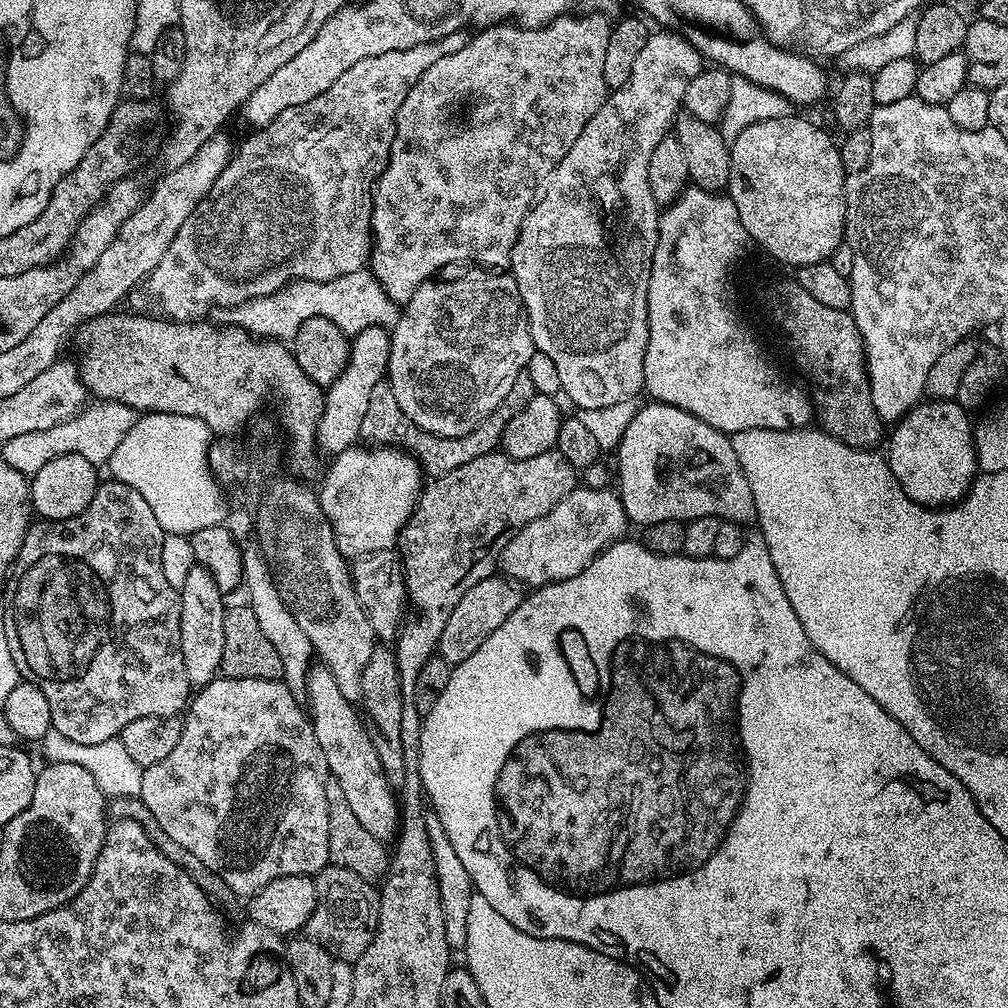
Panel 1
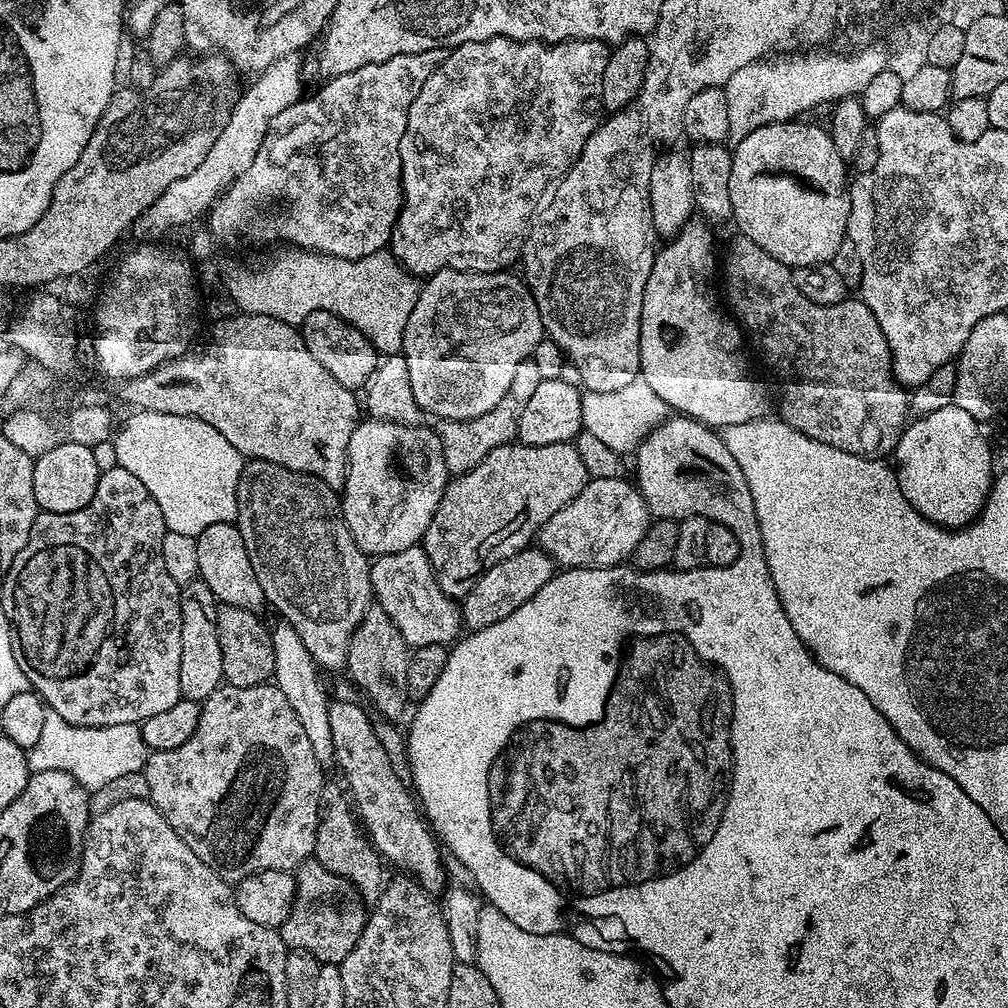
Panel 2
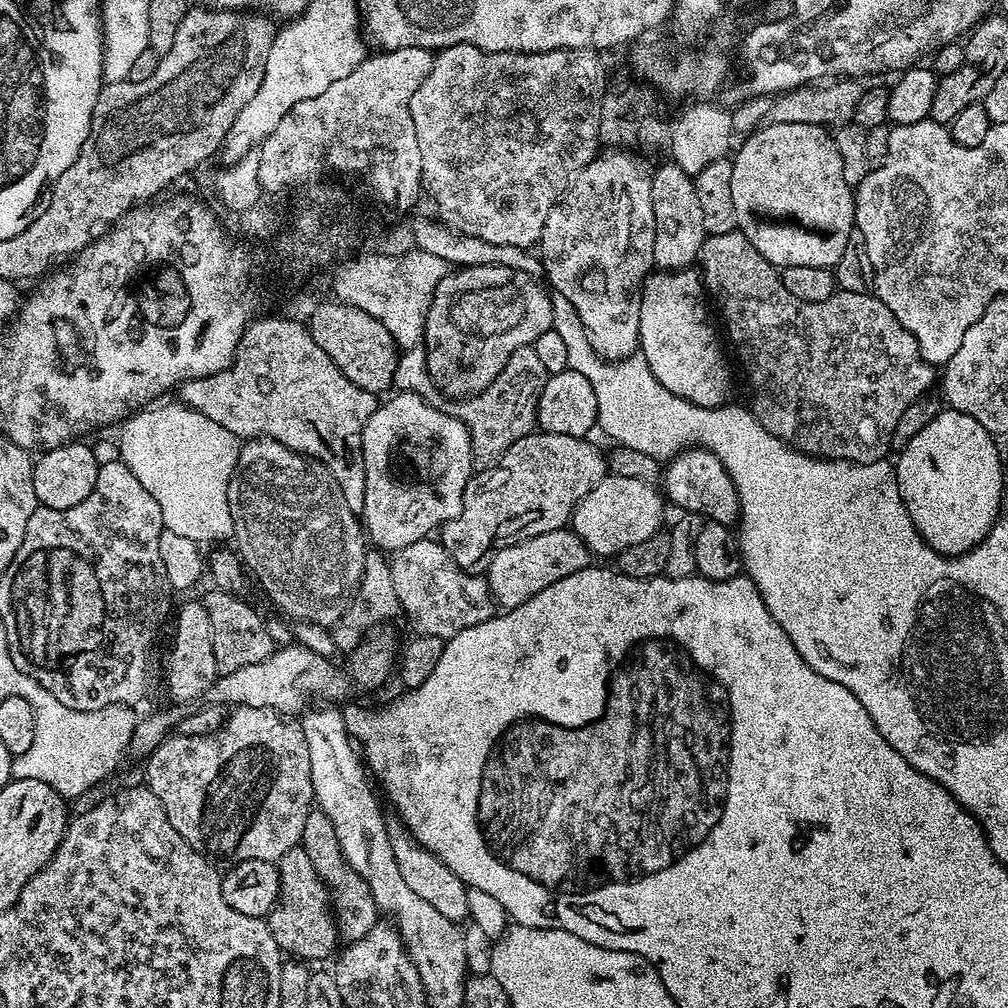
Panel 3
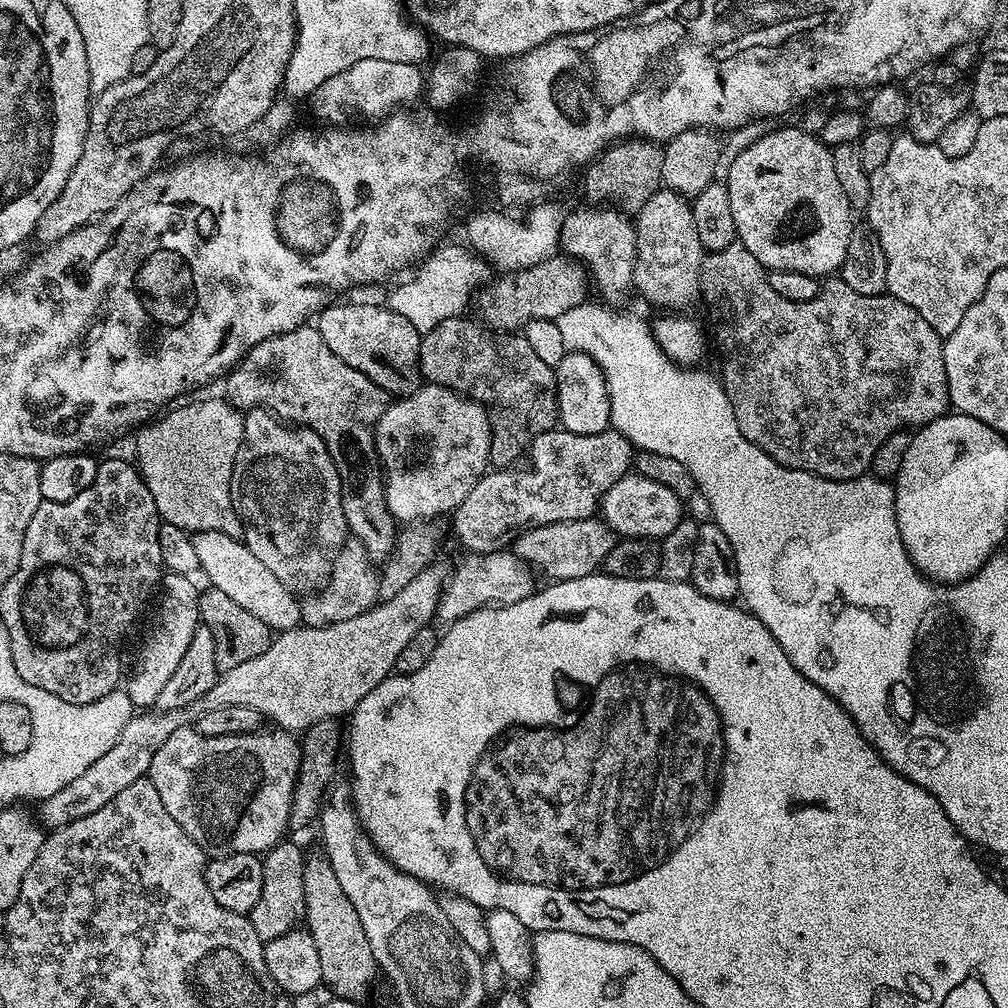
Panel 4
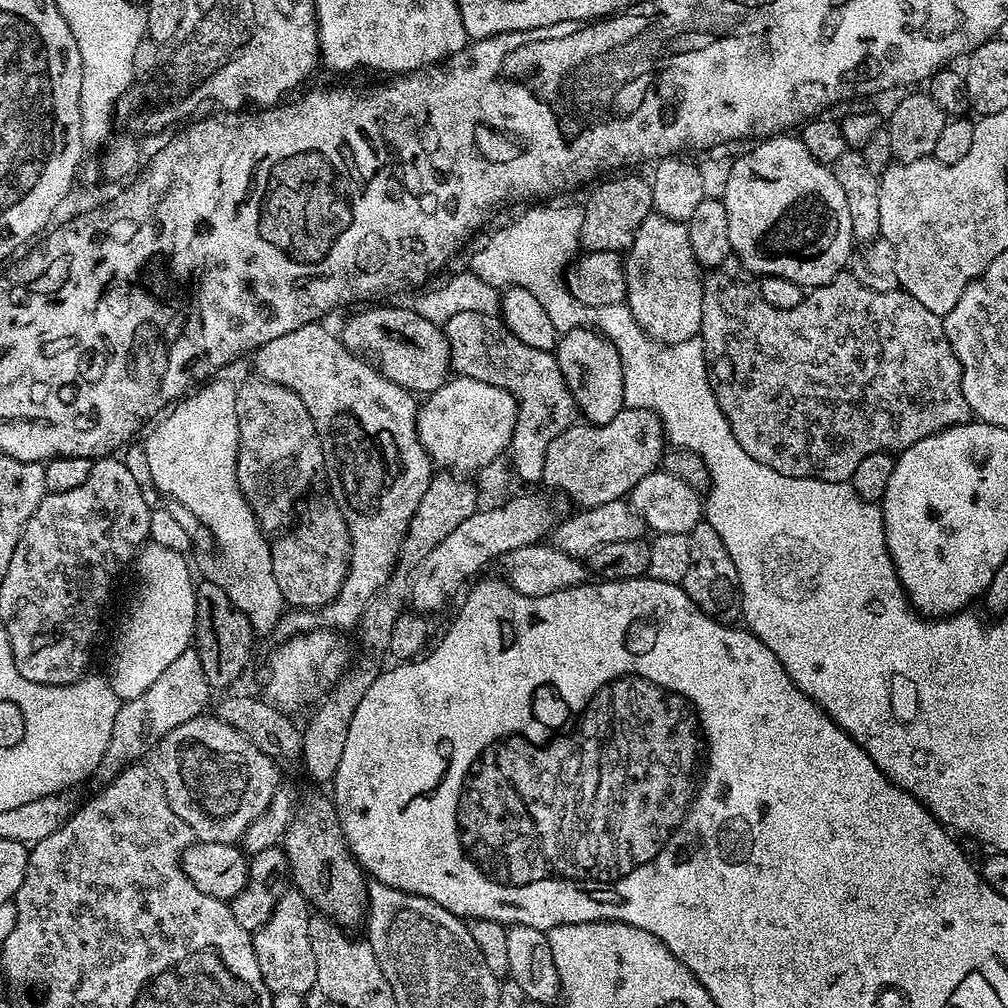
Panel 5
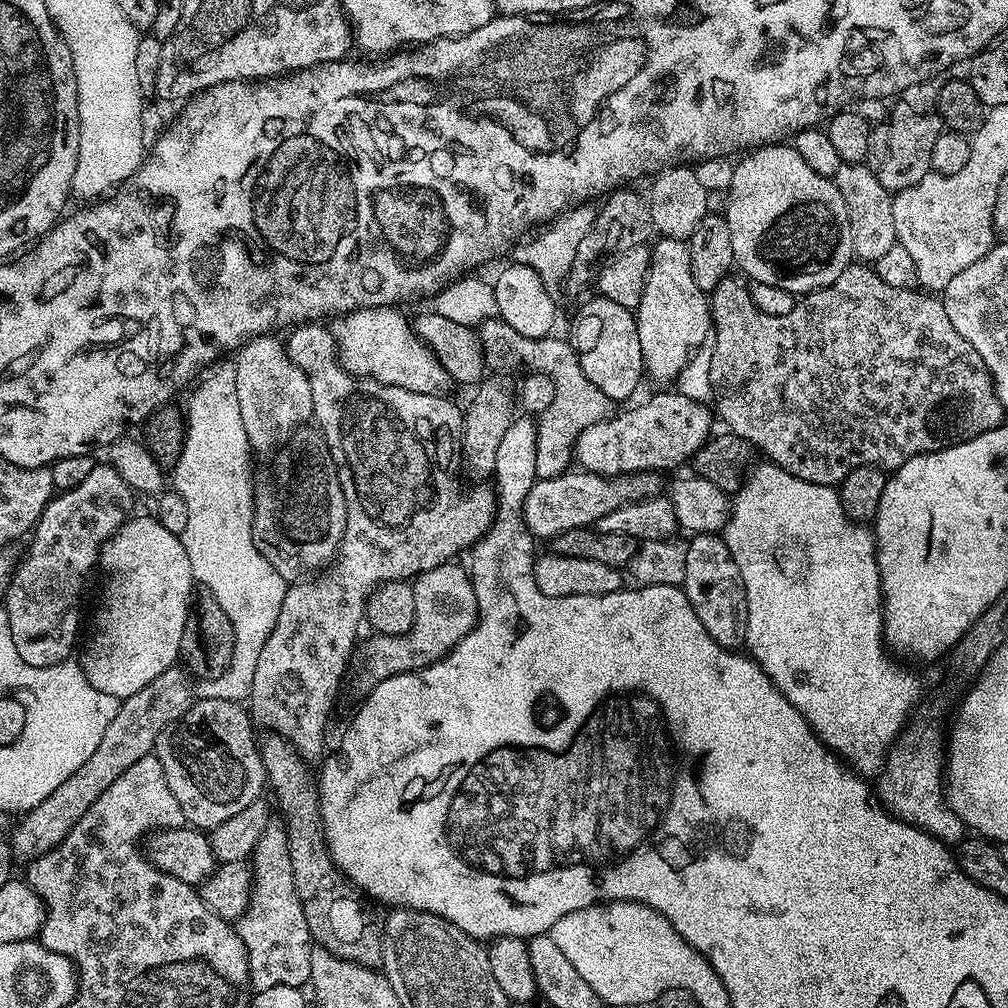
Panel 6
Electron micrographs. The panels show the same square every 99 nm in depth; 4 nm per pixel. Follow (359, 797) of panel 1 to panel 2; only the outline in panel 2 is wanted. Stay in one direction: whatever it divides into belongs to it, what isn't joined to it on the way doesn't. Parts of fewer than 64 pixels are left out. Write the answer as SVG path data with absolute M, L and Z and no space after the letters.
M333 699L328 709L330 734L336 747L334 760L335 763L340 763L340 768L344 771L343 783L346 788L348 783L351 803L372 846L389 865L397 864L400 867L398 869L407 873L425 891L439 894L448 880L444 873L444 864L440 861L442 848L427 819L422 815L422 809L414 799L405 777L403 780L396 773L383 742L376 737L367 714L358 705L351 704L348 700Z

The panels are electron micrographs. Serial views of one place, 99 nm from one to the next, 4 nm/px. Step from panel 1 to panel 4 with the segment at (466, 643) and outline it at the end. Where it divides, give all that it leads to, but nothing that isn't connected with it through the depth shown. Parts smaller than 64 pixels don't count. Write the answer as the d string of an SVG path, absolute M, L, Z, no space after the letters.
M603 519L567 520L550 522L527 528L514 541L514 551L519 560L541 577L549 576L549 581L586 578L601 571L606 554L610 554L614 543L614 533Z

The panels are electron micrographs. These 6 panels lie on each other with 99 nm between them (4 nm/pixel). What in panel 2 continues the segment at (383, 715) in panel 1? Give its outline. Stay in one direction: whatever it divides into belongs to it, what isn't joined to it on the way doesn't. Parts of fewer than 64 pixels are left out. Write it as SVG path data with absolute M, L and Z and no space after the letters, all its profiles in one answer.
M379 606L369 607L362 622L352 636L348 653L347 671L352 671L352 680L372 699L372 704L384 716L396 720L404 712L404 703L409 703L408 657L410 649L402 638L388 613Z

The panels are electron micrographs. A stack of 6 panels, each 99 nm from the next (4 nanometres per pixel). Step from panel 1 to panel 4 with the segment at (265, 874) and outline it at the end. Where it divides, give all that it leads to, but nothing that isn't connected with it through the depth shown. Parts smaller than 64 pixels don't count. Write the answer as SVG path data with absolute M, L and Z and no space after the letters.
M185 726L182 730L174 730L174 734L170 734L170 738L166 738L166 742L162 742L162 746L158 746L158 750L154 754L154 762L150 762L147 779L151 780L154 790L158 790L158 798L162 798L162 806L166 806L170 818L174 818L174 822L178 822L178 826L182 826L182 830L186 830L188 837L206 854L211 854L213 857L229 856L239 852L263 854L285 839L286 833L289 831L288 819L292 809L292 799L296 793L296 779L300 774L302 744L293 733L283 728L273 727L272 732L264 731L241 732L214 738L196 731L195 727Z

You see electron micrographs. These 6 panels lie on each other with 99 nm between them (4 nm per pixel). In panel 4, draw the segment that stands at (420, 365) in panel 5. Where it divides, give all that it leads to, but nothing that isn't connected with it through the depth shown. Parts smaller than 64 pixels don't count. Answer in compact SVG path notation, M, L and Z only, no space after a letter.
M333 302L315 317L314 327L322 334L322 342L326 342L326 346L330 346L330 350L334 350L334 354L338 354L338 358L342 358L342 362L346 362L346 366L354 366L354 370L366 374L366 378L370 378L370 382L377 384L383 392L396 398L403 398L416 391L422 333L389 306L379 308L376 304Z

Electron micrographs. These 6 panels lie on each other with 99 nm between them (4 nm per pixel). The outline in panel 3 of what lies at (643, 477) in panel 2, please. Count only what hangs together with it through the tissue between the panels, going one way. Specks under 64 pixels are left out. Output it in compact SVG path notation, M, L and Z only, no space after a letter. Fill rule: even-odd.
M686 448L671 457L662 476L662 488L666 496L668 491L667 499L672 499L684 512L696 512L709 521L729 526L735 525L741 519L740 496L733 486L732 475L727 466L721 464L719 458L708 448ZM720 488L728 488L728 512L720 512Z

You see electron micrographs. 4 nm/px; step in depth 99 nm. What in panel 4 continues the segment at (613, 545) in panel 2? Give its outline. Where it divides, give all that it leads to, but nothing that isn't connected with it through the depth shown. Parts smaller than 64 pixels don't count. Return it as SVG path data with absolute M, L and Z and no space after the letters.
M635 474L624 476L610 490L606 490L604 499L600 501L599 515L613 533L620 538L663 538L678 526L682 519L682 501L674 494L674 490L666 490L658 482L650 482L650 478L642 478Z

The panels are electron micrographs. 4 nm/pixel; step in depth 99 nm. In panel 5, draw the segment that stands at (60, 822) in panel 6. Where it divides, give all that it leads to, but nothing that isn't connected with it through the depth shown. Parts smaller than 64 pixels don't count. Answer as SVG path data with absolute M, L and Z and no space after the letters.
M190 646L138 698L123 701L116 709L114 730L110 734L110 742L106 746L106 754L98 769L101 781L107 782L119 772L123 772L129 764L145 759L144 755L151 753L160 740L170 734L182 722L190 722L190 718L205 715L210 689L206 682L206 673L202 670L202 658Z

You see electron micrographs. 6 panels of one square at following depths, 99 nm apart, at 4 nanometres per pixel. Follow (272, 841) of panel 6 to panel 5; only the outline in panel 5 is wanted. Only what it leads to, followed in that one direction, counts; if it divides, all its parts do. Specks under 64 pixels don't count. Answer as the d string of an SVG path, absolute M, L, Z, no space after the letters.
M281 891L270 918L252 933L252 945L268 991L273 994L289 992L303 997L316 988L316 963L308 933L310 905L300 891L291 891Z

